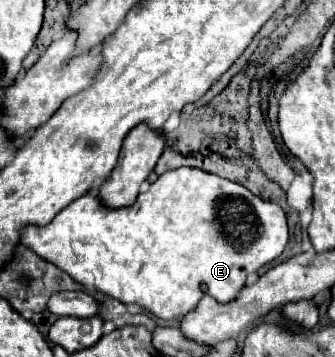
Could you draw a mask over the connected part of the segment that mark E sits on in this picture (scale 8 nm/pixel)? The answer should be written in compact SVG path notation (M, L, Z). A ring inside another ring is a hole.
M190 167L162 173L130 207L108 209L94 193L86 193L62 209L46 227L26 227L22 233L22 245L64 269L88 291L100 291L124 305L140 305L158 319L184 317L204 295L220 303L234 301L246 277L256 273L264 263L274 261L286 243L288 225L280 205L262 201L238 183Z

